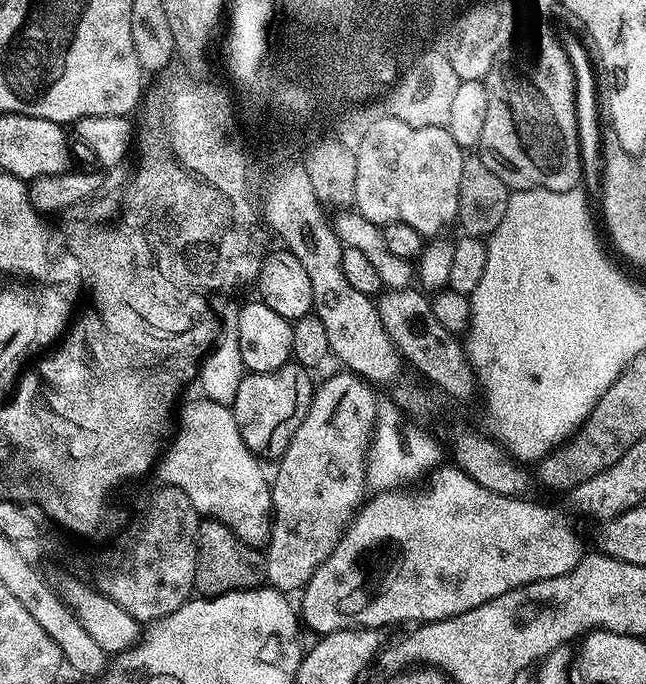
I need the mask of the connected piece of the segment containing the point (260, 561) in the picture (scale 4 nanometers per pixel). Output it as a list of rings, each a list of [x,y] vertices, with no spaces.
[[[208,518],[201,523],[198,556],[195,591],[201,597],[211,598],[227,592],[258,588],[267,581],[265,553],[257,545],[246,543],[232,527],[220,520]]]

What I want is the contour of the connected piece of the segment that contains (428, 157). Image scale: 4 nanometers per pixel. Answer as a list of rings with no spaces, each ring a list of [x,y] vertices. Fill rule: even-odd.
[[[384,114],[381,115],[379,118],[381,118],[381,120],[374,121],[372,125],[371,123],[369,123],[367,127],[363,129],[362,134],[364,134],[364,137],[362,137],[360,142],[355,145],[355,148],[357,150],[357,180],[354,182],[354,194],[356,195],[354,203],[355,211],[359,212],[360,215],[366,217],[366,219],[370,222],[374,222],[375,224],[379,224],[381,226],[389,224],[390,222],[406,222],[410,226],[414,226],[414,230],[418,230],[418,234],[420,236],[423,236],[425,238],[439,237],[441,235],[439,234],[439,232],[442,231],[443,228],[448,228],[451,226],[451,224],[453,226],[457,223],[457,216],[459,214],[459,183],[463,174],[464,161],[466,159],[465,149],[460,148],[458,146],[458,142],[454,142],[454,138],[450,138],[450,134],[448,133],[447,127],[439,128],[438,126],[422,126],[421,128],[415,128],[414,126],[410,126],[406,122],[402,122],[398,118],[394,118],[393,116],[391,116],[391,114]]]

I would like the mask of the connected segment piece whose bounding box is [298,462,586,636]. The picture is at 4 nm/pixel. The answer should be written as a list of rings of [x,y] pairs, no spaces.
[[[441,463],[439,466],[433,467],[423,477],[422,482],[424,484],[418,485],[417,488],[410,488],[414,486],[399,486],[377,491],[375,493],[376,497],[373,498],[372,496],[359,509],[355,519],[345,529],[344,535],[337,546],[335,546],[333,553],[318,566],[313,576],[309,578],[307,584],[302,589],[300,597],[304,597],[301,598],[300,604],[298,600],[298,612],[307,627],[309,624],[316,631],[316,634],[329,636],[332,632],[350,630],[351,628],[384,630],[387,624],[409,623],[408,625],[411,625],[413,622],[445,620],[451,616],[462,614],[466,610],[474,610],[478,606],[498,598],[498,594],[506,594],[510,590],[533,584],[539,580],[558,578],[562,574],[574,570],[574,566],[578,566],[580,561],[584,559],[586,549],[580,545],[580,540],[576,537],[575,530],[554,509],[547,508],[544,504],[535,504],[534,501],[528,500],[529,498],[494,494],[494,490],[486,490],[486,486],[474,482],[474,478],[470,478],[470,474],[466,474],[461,468],[457,468],[455,463],[447,463],[444,465]]]

